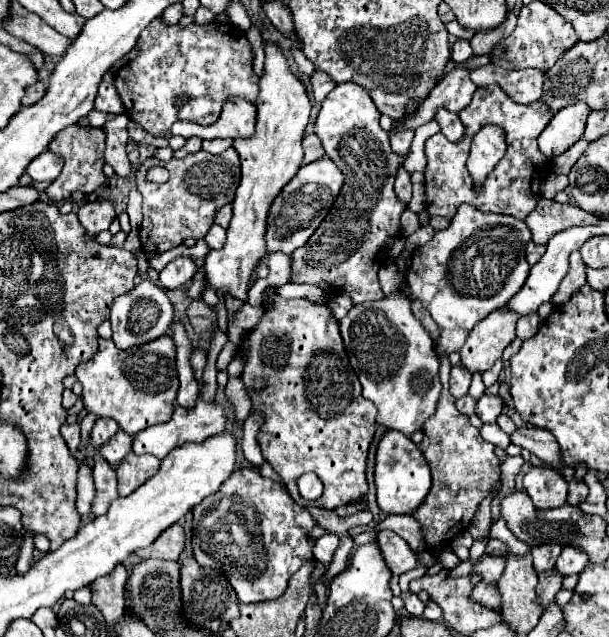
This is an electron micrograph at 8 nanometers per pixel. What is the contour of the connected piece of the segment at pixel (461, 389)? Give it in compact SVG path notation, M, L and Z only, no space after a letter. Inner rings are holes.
M461 365L453 367L453 369L451 369L451 395L453 395L455 399L465 397L467 391L469 391L469 385L471 385L471 375L469 375L469 371L465 371Z

